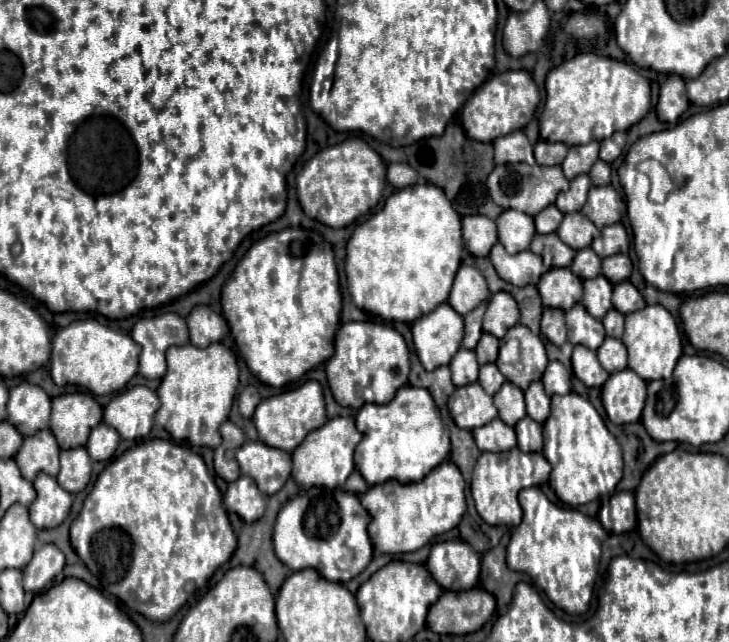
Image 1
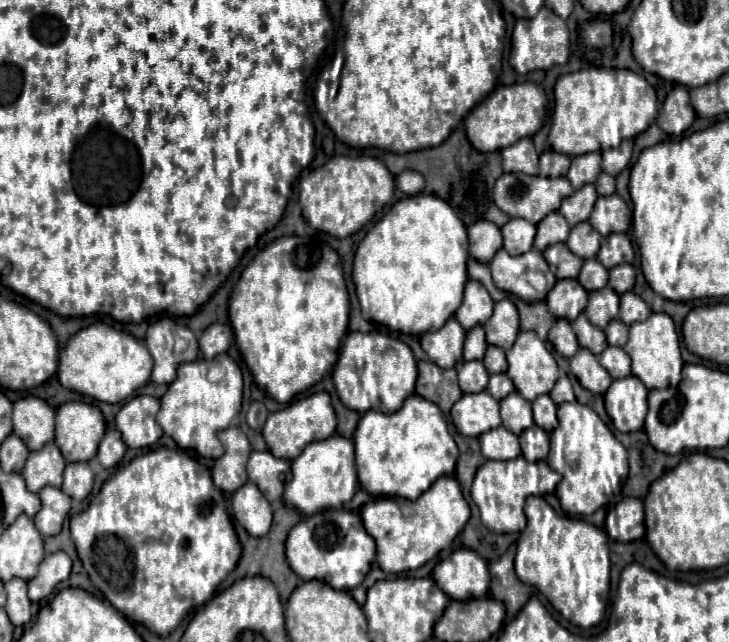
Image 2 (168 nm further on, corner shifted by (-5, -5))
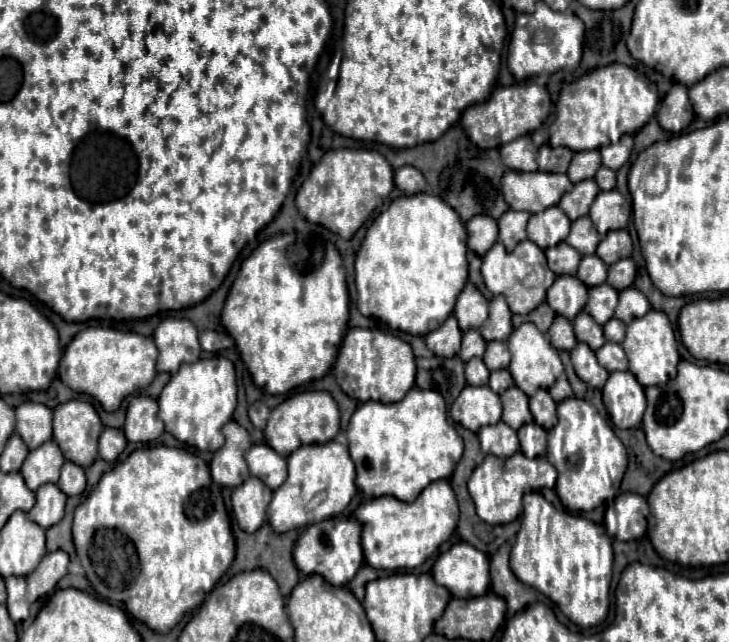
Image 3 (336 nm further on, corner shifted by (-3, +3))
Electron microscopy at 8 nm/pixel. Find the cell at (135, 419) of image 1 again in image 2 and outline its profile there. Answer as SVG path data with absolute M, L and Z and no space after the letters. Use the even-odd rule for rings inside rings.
M136 396L120 408L116 428L128 448L148 448L162 436L162 428L156 422L158 410L160 402L154 396Z

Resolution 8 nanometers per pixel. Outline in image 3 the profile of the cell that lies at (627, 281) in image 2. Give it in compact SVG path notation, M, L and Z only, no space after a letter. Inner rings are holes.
M625 258L608 266L608 284L616 290L632 286L637 275L637 267L632 258Z

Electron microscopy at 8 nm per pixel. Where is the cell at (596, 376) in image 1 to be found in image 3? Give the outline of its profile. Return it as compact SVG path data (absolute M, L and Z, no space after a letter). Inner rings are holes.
M582 342L576 344L576 348L570 352L570 360L572 360L572 366L574 366L578 378L584 380L586 384L590 384L592 388L602 388L604 382L608 380L606 368L602 368L598 364L598 360L588 344L582 344Z

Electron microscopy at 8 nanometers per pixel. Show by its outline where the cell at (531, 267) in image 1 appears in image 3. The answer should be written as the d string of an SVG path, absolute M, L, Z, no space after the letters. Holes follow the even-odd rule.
M524 240L520 242L514 252L506 252L506 248L502 248L502 242L496 242L490 252L482 258L482 276L484 276L484 282L486 282L486 288L492 292L492 294L502 294L506 296L508 300L508 306L514 314L526 314L526 312L532 312L538 304L544 302L546 298L546 290L550 288L550 284L554 282L554 272L550 272L546 268L546 258L544 258L544 252L530 240ZM532 264L540 264L544 266L544 272L546 272L546 280L540 284L540 286L526 286L526 278L528 274L532 272Z

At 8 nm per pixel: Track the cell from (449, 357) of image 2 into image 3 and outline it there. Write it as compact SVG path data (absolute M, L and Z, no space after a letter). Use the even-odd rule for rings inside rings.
M448 316L446 322L438 330L426 334L424 340L426 340L426 346L436 356L442 356L442 358L456 356L462 340L462 330L458 328L458 320L454 320L454 316Z

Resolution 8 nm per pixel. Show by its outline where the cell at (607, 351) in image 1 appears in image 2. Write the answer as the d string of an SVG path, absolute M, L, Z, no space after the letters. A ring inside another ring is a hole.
M608 346L600 356L598 362L608 370L612 378L626 378L630 376L630 358L622 348Z

